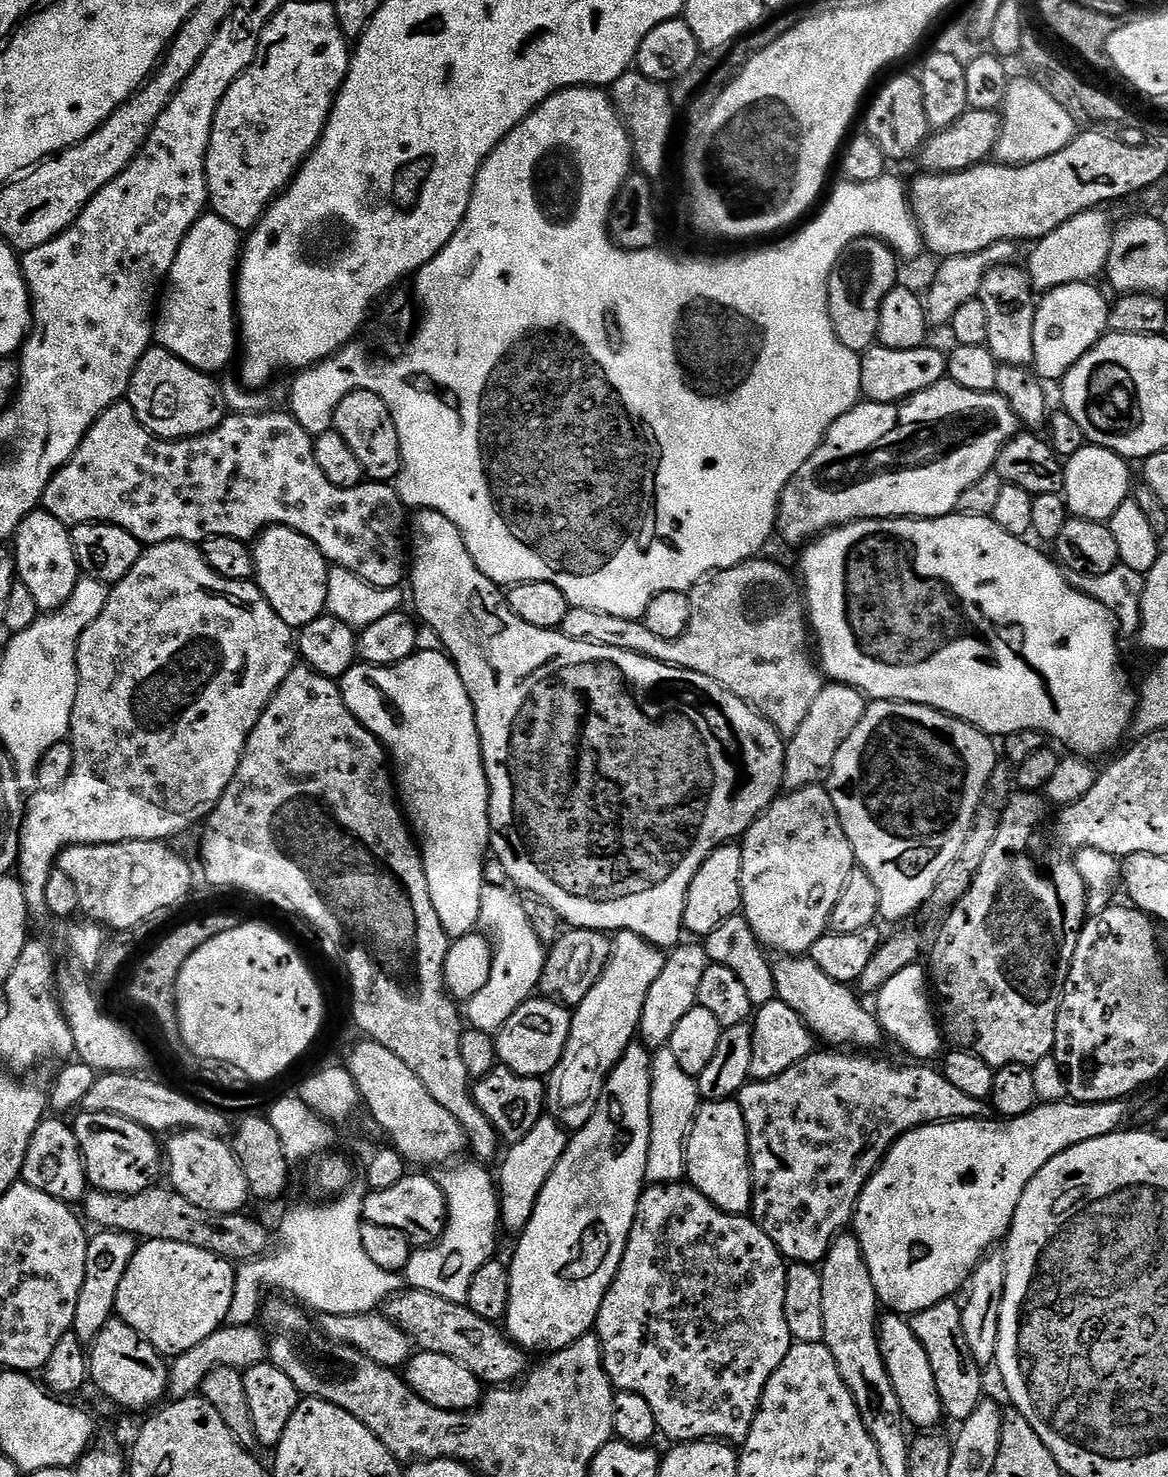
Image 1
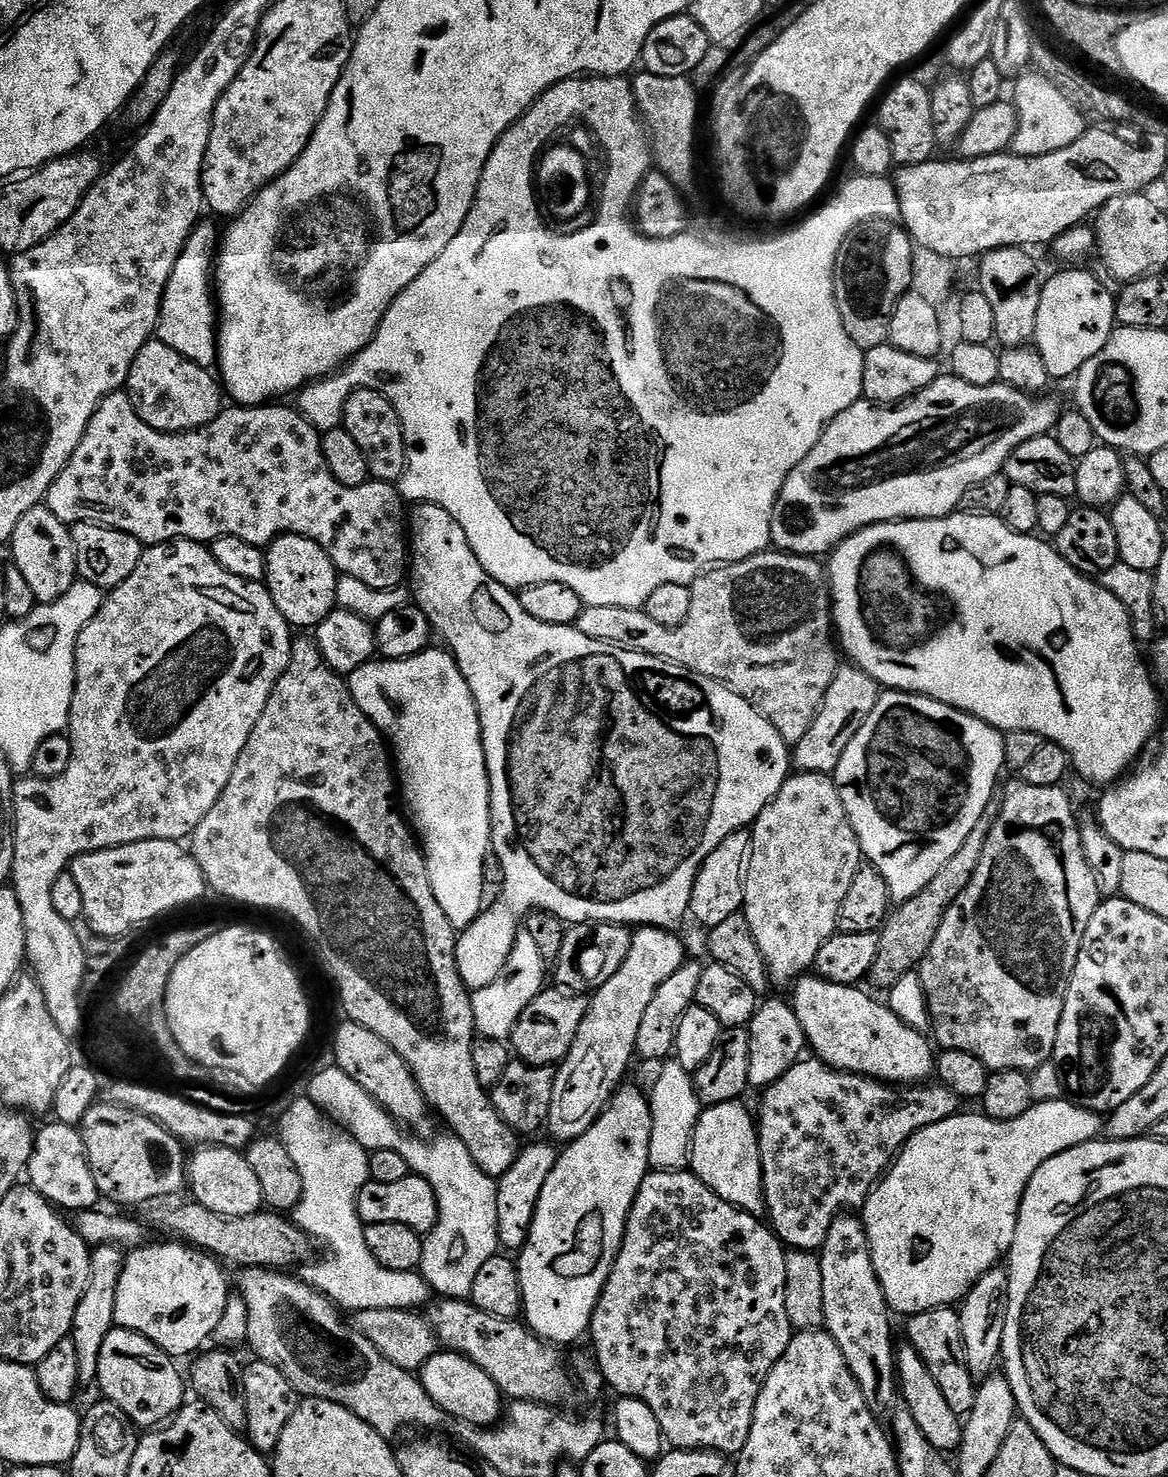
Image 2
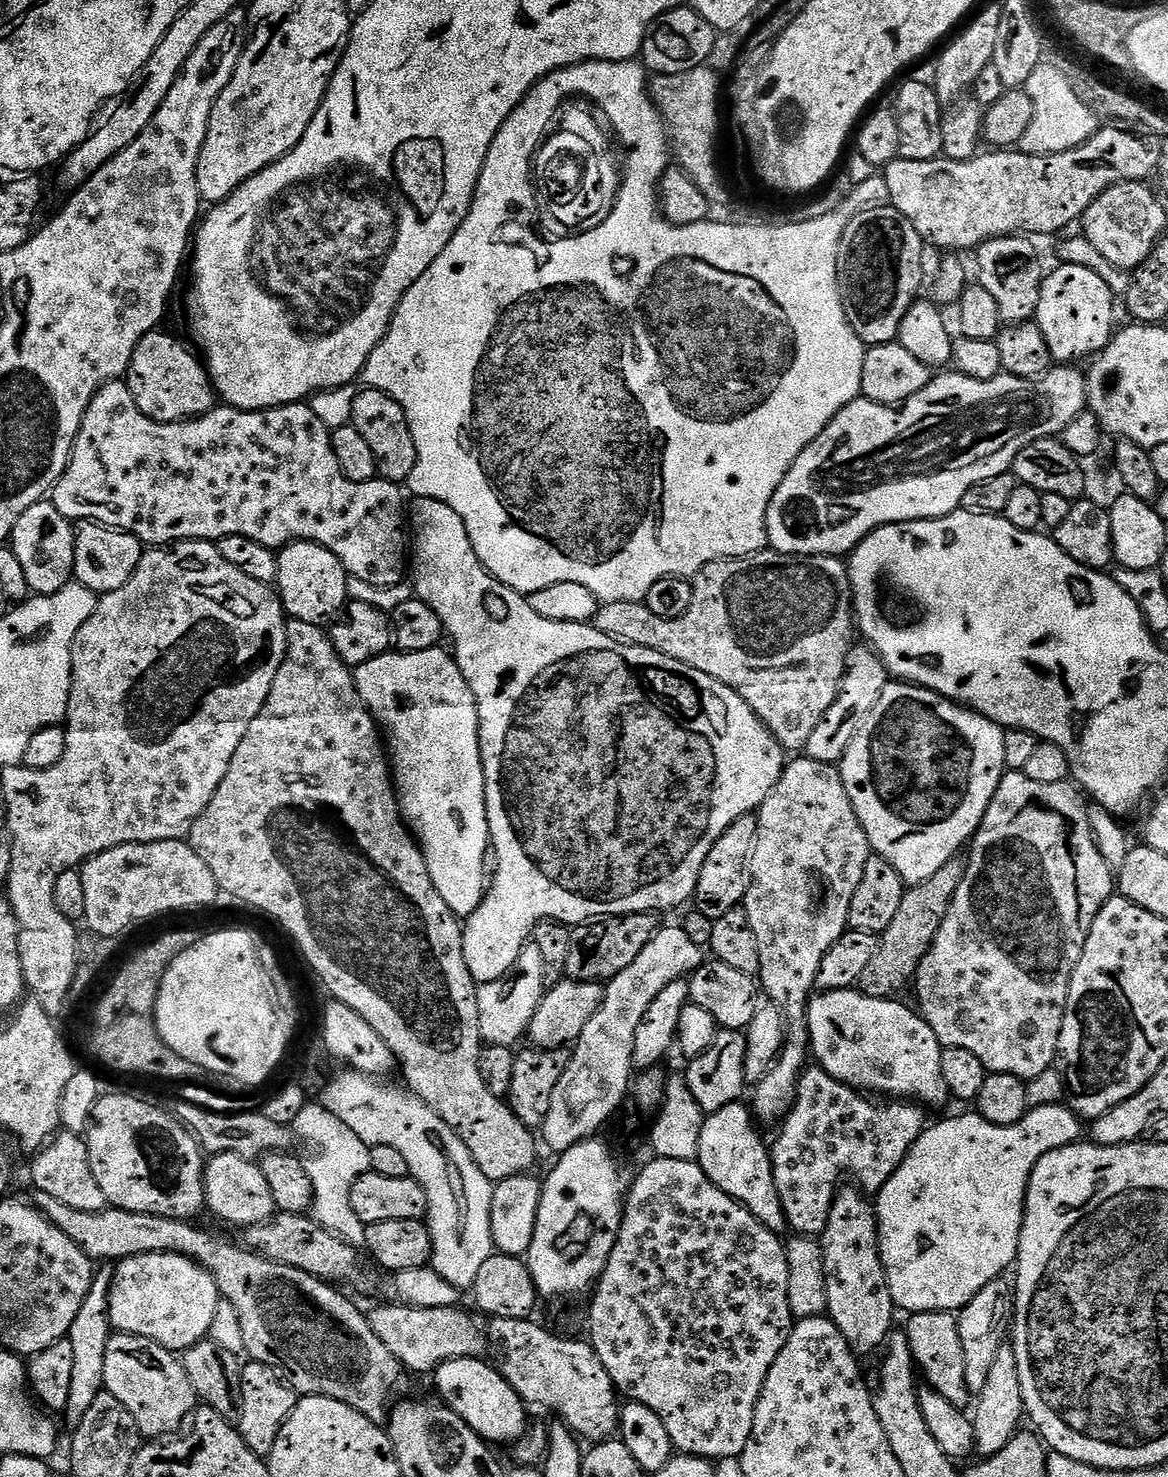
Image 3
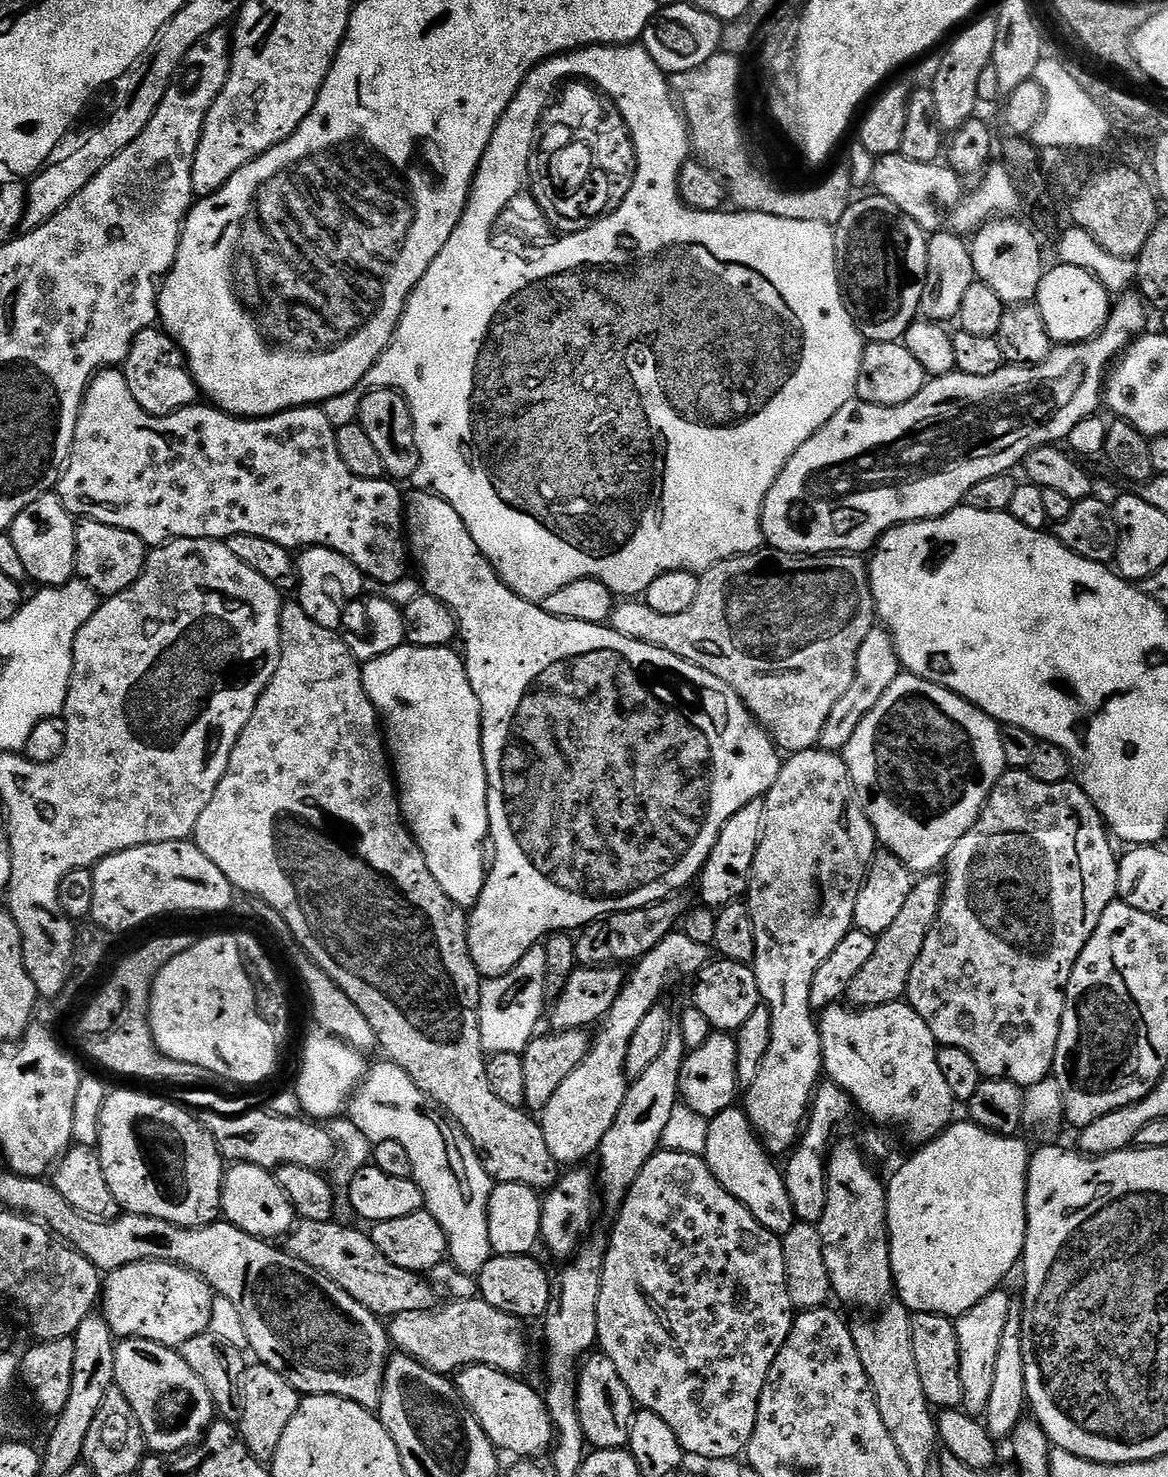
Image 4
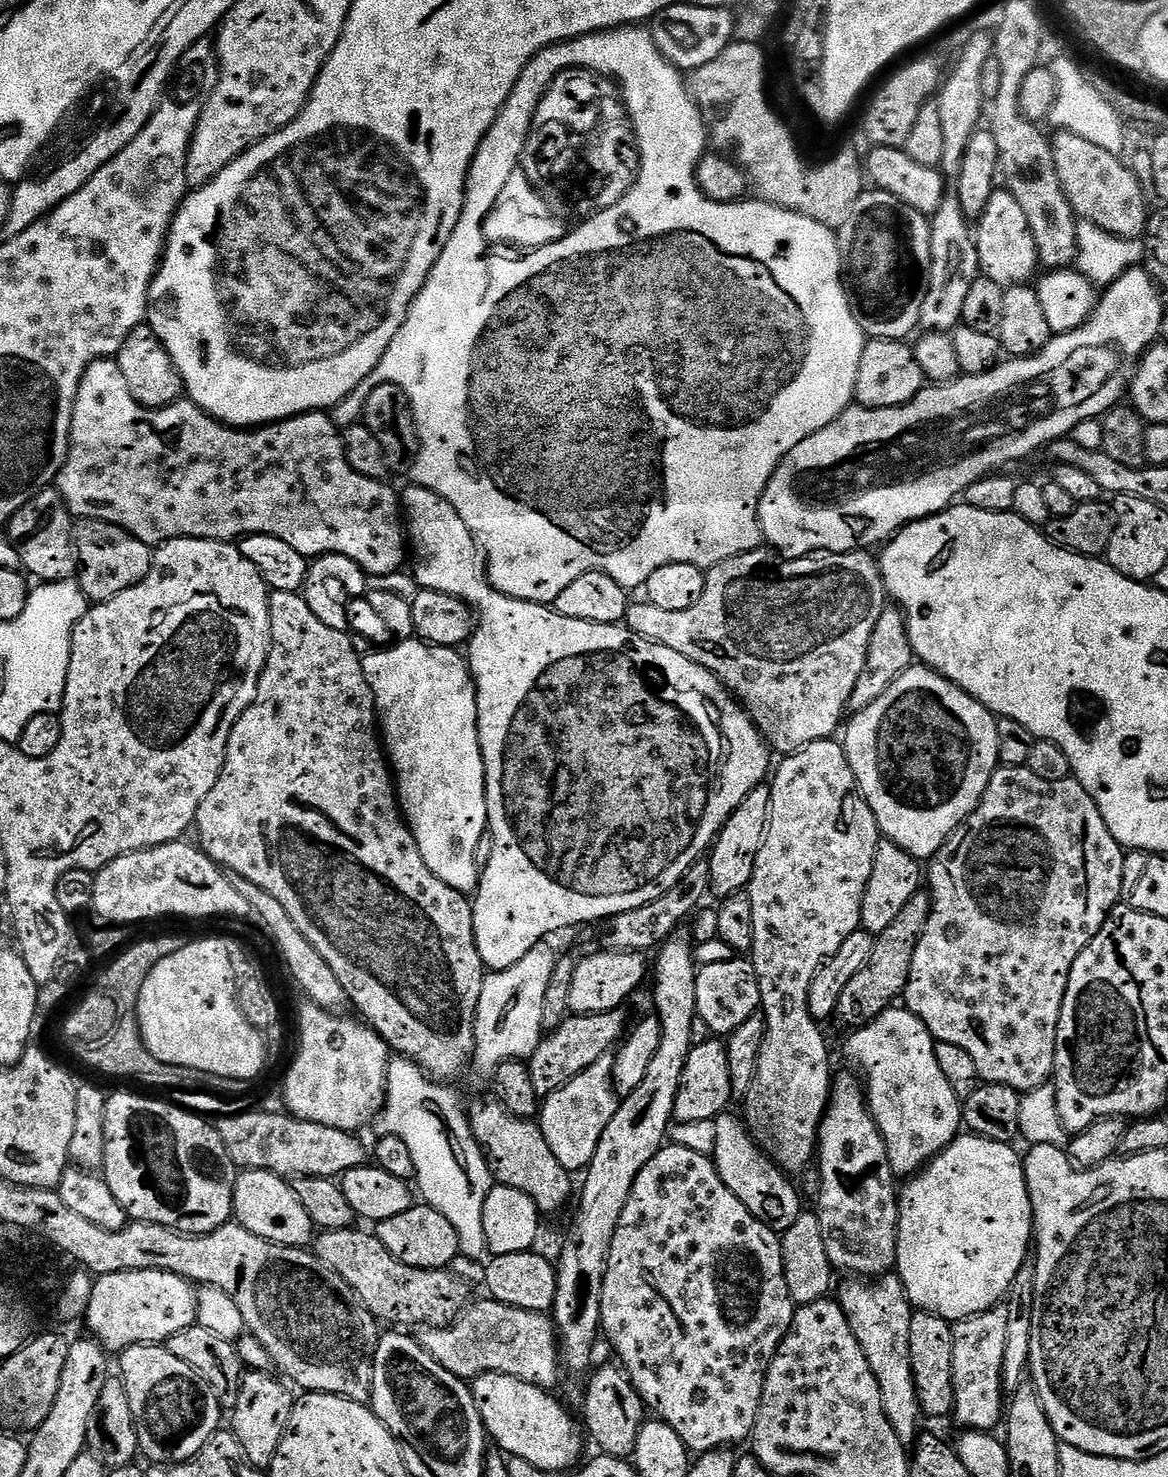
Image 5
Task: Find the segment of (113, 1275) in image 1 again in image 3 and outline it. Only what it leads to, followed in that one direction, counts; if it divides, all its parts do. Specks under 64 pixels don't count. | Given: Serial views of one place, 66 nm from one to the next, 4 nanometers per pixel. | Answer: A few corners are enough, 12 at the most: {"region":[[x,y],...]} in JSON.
{"region":[[113,1269],[95,1273],[66,1339],[69,1425],[105,1391]]}

